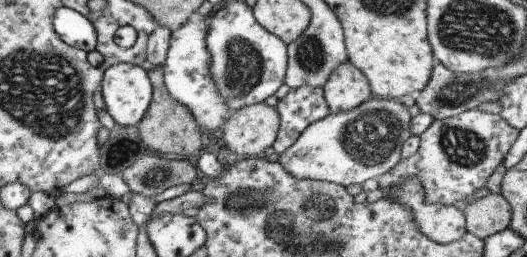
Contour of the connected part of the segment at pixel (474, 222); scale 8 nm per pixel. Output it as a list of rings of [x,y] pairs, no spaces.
[[[488,192],[488,195],[476,200],[467,201],[464,213],[467,214],[467,227],[470,232],[485,240],[503,229],[510,227],[511,206],[507,198],[499,193]]]

